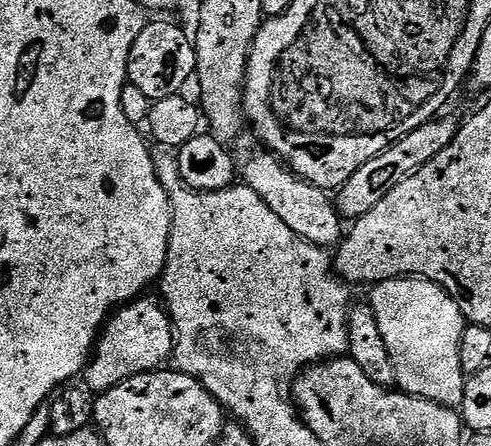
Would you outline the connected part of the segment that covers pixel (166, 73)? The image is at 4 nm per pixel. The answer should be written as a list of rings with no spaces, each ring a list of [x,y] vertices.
[[[145,22],[134,49],[128,58],[128,82],[138,85],[146,97],[154,101],[171,95],[181,94],[184,86],[193,82],[196,73],[196,44],[193,36],[188,35],[176,23]]]

